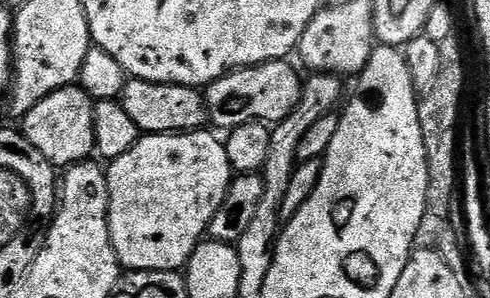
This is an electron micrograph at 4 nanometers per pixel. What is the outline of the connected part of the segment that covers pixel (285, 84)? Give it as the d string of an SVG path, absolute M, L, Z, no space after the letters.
M275 61L240 67L210 84L204 91L209 122L215 123L215 128L229 129L256 122L277 125L287 119L302 100L303 84L303 80L298 79L297 73L288 64L286 61Z

